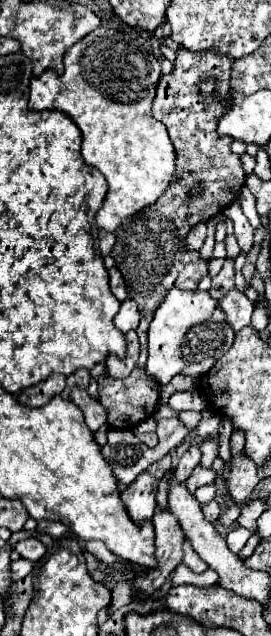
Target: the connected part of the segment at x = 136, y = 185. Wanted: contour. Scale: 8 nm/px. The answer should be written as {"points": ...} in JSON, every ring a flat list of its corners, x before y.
{"points":[[100,26,68,48,64,56,62,78,56,76,54,70,46,70,42,76,30,80,28,108,60,110,68,114,82,130,82,144,86,148,86,152,82,152,84,162,98,168,106,178,108,192,102,202,102,208,96,212,96,224,106,232,114,232,124,218,154,204,154,200,158,200,158,196,168,188,174,174,176,156,166,126,154,120,152,116,152,100,154,100,154,88,158,84,158,76,160,76,160,64,152,54,150,40,140,38,130,26,122,26,122,28]]}

